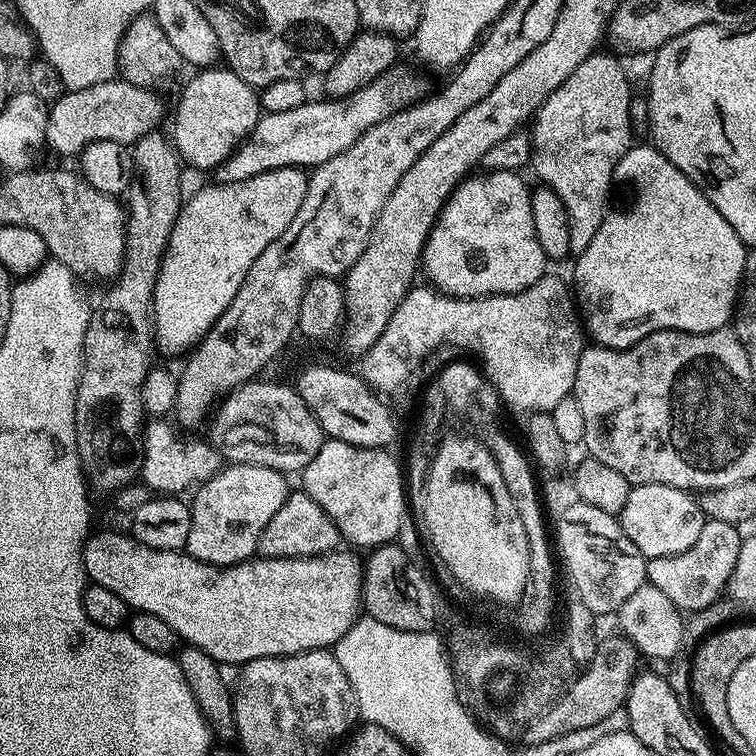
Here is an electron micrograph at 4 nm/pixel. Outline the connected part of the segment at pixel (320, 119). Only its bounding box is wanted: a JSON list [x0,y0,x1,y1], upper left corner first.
[215,71,421,184]

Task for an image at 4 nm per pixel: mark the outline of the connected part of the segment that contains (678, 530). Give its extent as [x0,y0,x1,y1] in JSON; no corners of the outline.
[618,484,706,558]

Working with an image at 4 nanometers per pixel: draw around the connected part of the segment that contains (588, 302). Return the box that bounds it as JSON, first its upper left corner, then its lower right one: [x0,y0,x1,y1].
[574,146,746,348]

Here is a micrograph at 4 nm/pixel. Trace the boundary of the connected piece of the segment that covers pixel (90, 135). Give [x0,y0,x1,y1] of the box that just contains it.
[47,78,164,157]

